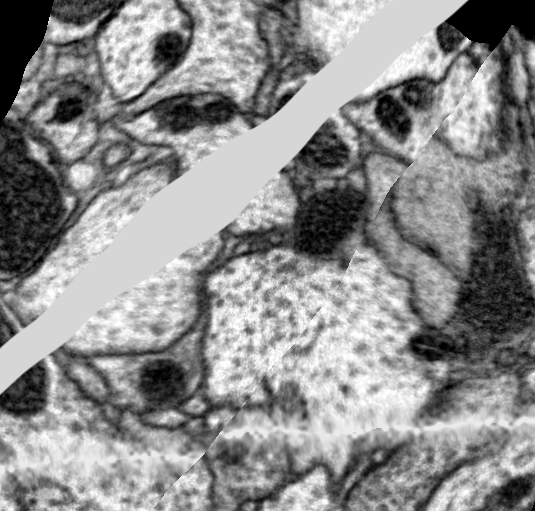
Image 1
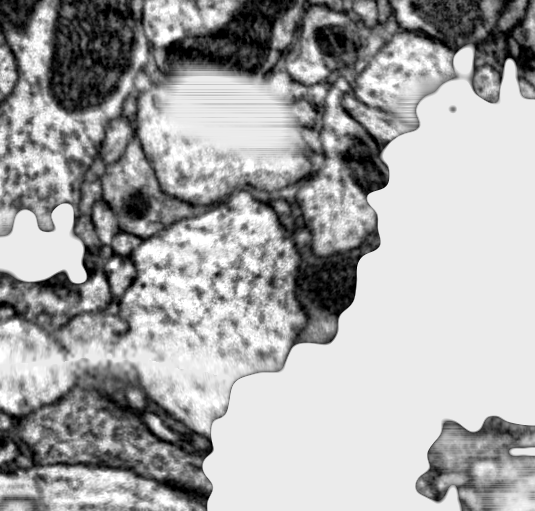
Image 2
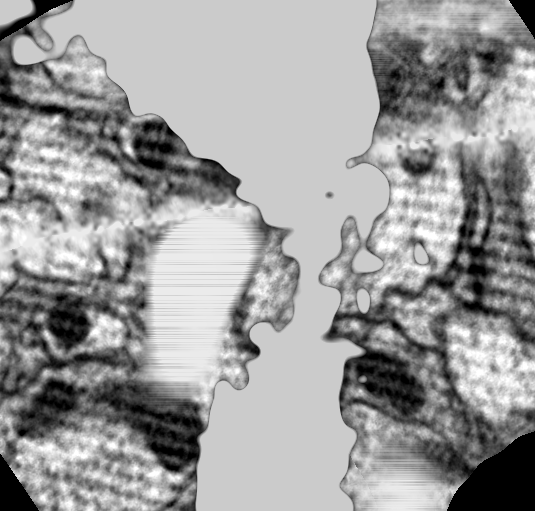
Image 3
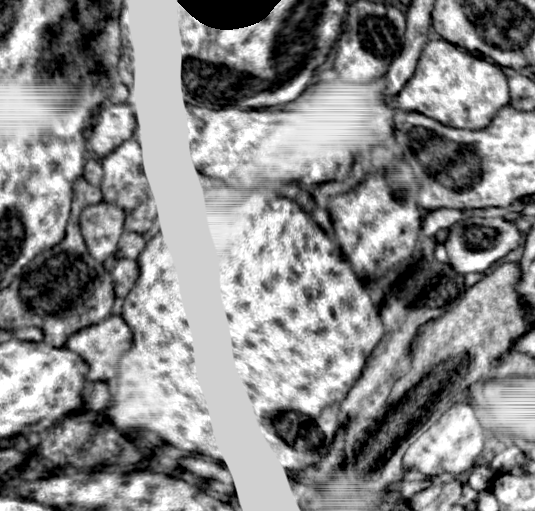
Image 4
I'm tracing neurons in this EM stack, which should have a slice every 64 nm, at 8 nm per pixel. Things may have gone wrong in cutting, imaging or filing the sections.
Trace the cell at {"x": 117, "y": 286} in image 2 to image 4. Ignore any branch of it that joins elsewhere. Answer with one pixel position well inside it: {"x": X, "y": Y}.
{"x": 125, "y": 276}

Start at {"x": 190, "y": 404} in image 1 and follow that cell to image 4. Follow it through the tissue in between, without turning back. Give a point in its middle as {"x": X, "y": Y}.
{"x": 130, "y": 246}

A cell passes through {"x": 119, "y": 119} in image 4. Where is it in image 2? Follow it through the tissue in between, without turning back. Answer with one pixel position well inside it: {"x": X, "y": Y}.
{"x": 121, "y": 132}

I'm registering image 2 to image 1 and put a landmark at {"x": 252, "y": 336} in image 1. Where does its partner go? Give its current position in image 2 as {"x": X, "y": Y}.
{"x": 193, "y": 263}

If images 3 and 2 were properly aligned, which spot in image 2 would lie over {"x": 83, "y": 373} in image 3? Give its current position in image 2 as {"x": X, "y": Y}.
{"x": 289, "y": 23}

